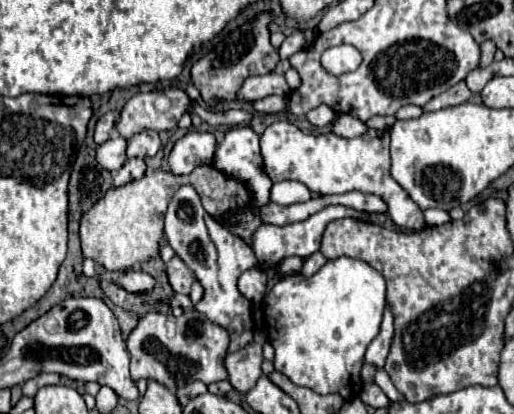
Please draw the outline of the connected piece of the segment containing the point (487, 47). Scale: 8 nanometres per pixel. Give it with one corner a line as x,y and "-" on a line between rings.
483,41
481,43
481,67
487,67
487,65
493,63
495,51
497,51
497,47
493,45
493,41

